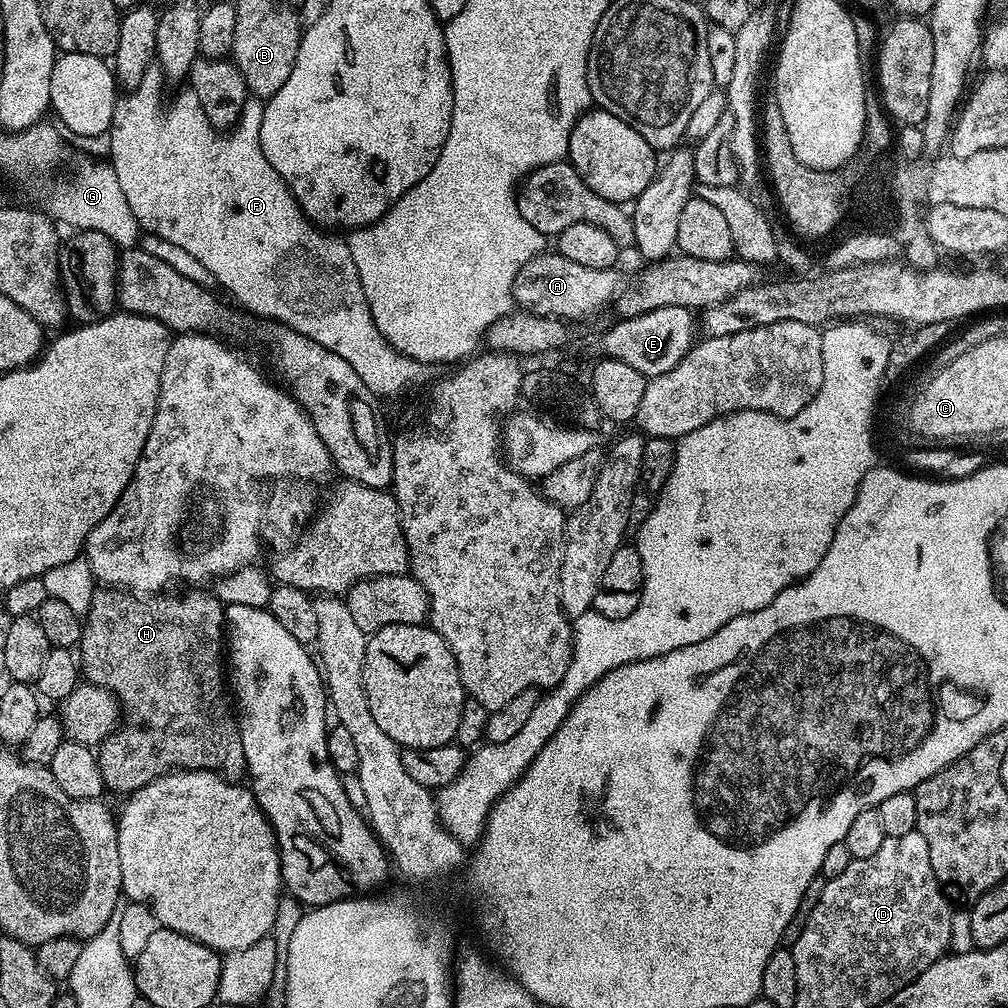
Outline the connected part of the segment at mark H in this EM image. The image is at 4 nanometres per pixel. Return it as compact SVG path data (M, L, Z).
M100 590L92 598L84 633L80 635L78 663L87 683L97 684L120 701L123 719L127 721L106 737L98 748L102 782L109 793L131 794L159 776L181 770L221 772L233 782L245 775L240 725L233 705L230 700L228 705L224 697L226 664L222 659L222 645L226 640L225 605L208 590L185 592L188 592L185 596L160 594L155 598L137 598L124 590Z

